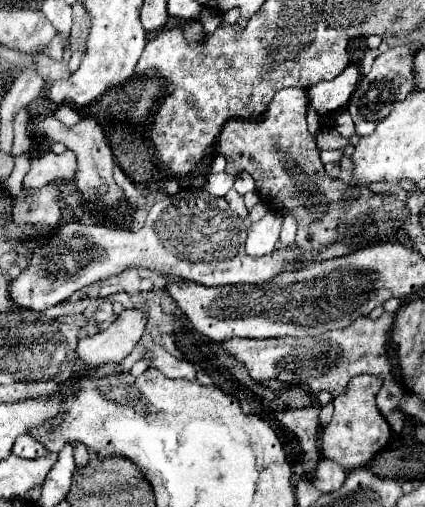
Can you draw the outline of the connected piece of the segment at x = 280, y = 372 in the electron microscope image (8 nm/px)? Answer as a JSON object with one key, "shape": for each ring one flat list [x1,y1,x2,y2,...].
{"shape":[[383,313,379,319,363,317,353,321,347,329,327,331,319,337,273,337,273,339,241,339,233,337,223,341,223,347,235,355,249,371,255,381,279,379,285,383,307,385,313,391,329,391,333,397,343,395,347,391,347,383,361,375,381,375,383,387,377,397,377,407,393,431,401,431,405,423,405,413,399,411,399,401,403,397,401,387,395,383,393,365,389,359,389,335,395,321,395,313]]}

